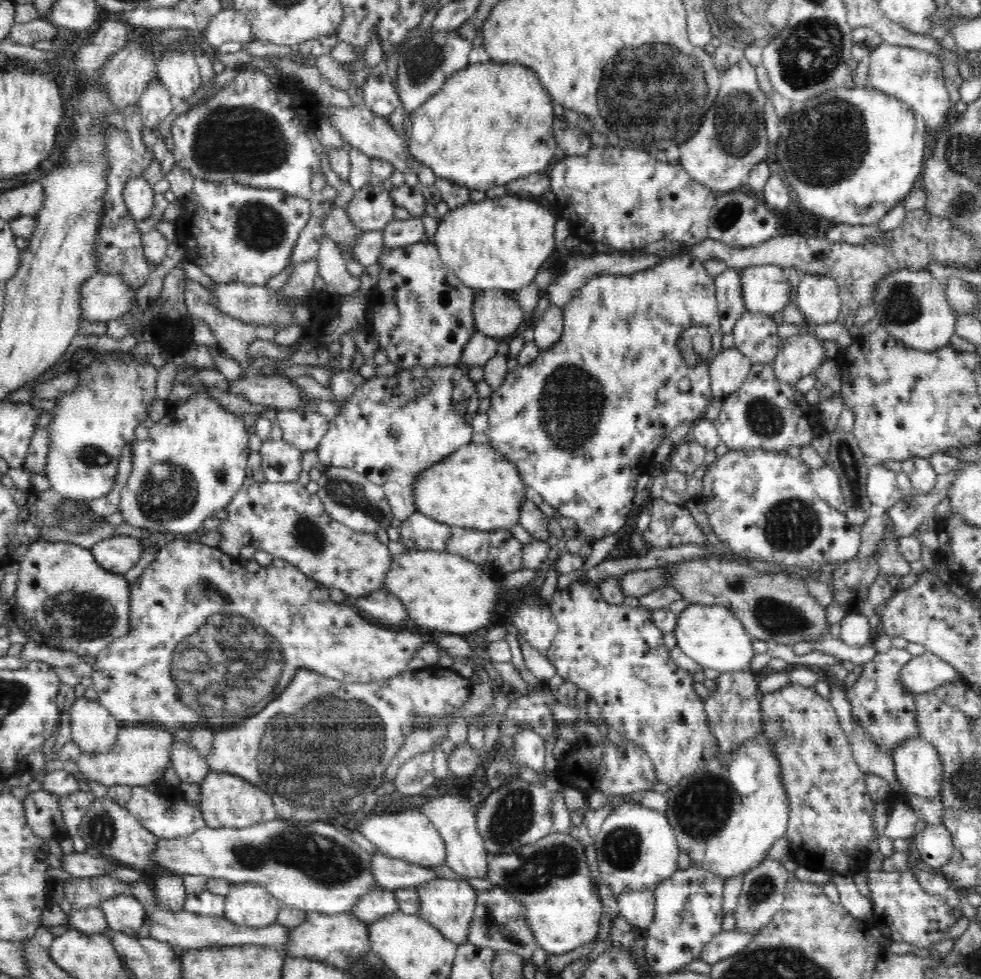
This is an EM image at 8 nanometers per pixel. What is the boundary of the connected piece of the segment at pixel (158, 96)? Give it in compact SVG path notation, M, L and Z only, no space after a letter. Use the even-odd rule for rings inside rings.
M158 82L148 84L142 96L137 100L139 112L148 129L158 127L160 122L172 112L171 94Z

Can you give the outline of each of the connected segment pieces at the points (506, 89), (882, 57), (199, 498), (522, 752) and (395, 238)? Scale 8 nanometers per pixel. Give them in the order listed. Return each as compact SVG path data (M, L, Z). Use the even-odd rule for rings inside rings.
M494 62L472 64L454 74L439 91L412 112L412 124L426 126L426 120L420 118L430 118L434 134L426 144L418 144L408 136L406 129L407 146L412 157L430 167L435 177L448 178L448 181L466 186L470 191L487 191L493 186L505 186L512 181L542 172L556 156L551 101L536 74L526 66Z
M883 43L870 52L869 62L867 81L872 88L905 102L912 111L920 114L928 129L941 129L946 125L946 116L953 103L945 86L939 57L926 51Z
M208 391L191 396L185 403L169 406L165 418L154 423L146 440L132 445L132 472L122 490L119 513L123 521L135 528L167 532L197 532L207 518L226 510L243 487L249 457L249 437L243 417L225 409Z
M521 728L512 738L514 761L520 766L545 772L545 740L533 730Z
M411 216L405 220L394 218L381 231L385 248L391 249L420 242L425 226L420 218Z

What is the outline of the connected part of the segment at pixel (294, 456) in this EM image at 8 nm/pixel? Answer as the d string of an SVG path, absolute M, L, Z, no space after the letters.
M283 438L268 439L261 444L261 469L267 482L296 482L303 470L301 466L302 450Z

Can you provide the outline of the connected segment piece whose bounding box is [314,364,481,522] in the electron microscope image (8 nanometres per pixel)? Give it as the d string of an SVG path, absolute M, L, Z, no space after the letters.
M415 366L399 369L392 376L375 376L363 380L347 398L334 420L329 422L322 440L314 449L322 467L329 465L349 468L363 474L369 482L377 484L386 494L393 518L404 521L412 517L418 509L414 502L416 482L423 470L450 456L460 446L472 443L474 431L470 426L472 416L478 413L480 395L476 381L466 377L464 369L452 366Z

